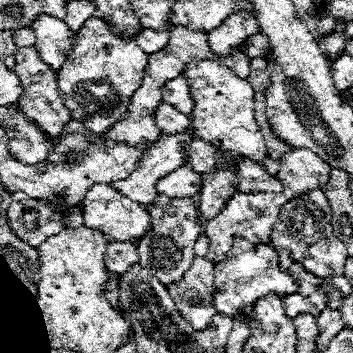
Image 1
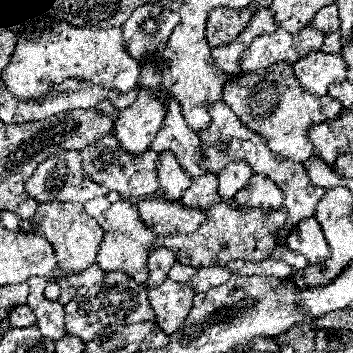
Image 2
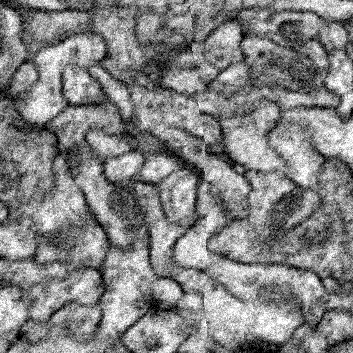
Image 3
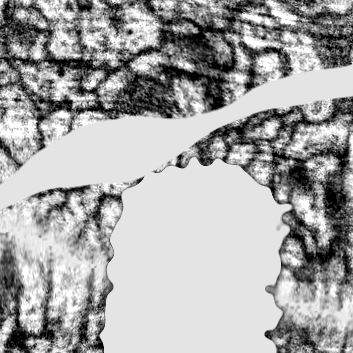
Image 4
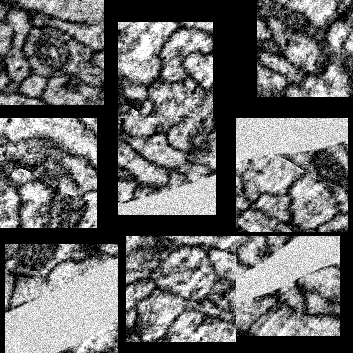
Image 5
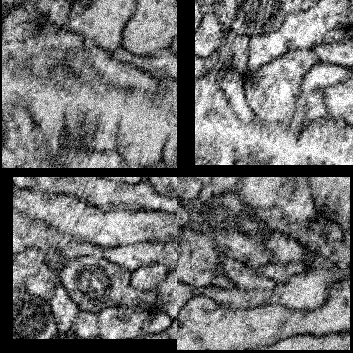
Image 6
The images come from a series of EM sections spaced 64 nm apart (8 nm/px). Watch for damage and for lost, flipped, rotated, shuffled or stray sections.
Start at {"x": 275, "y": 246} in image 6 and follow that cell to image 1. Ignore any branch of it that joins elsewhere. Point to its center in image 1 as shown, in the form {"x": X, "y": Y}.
{"x": 223, "y": 40}

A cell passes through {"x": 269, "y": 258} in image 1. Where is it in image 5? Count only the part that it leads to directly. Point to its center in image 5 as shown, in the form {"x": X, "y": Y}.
{"x": 37, "y": 196}

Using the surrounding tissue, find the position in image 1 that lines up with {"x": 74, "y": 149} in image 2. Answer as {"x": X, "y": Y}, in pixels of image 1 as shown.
{"x": 160, "y": 281}

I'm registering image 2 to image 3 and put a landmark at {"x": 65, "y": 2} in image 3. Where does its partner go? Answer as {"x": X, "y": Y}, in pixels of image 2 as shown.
{"x": 349, "y": 312}

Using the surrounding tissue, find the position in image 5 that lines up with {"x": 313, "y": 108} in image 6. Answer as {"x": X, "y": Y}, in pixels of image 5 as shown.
{"x": 167, "y": 67}

